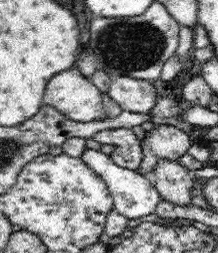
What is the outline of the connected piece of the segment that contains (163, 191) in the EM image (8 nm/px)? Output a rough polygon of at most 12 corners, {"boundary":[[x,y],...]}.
{"boundary":[[178,161],[154,169],[163,203],[192,204],[196,178]]}

